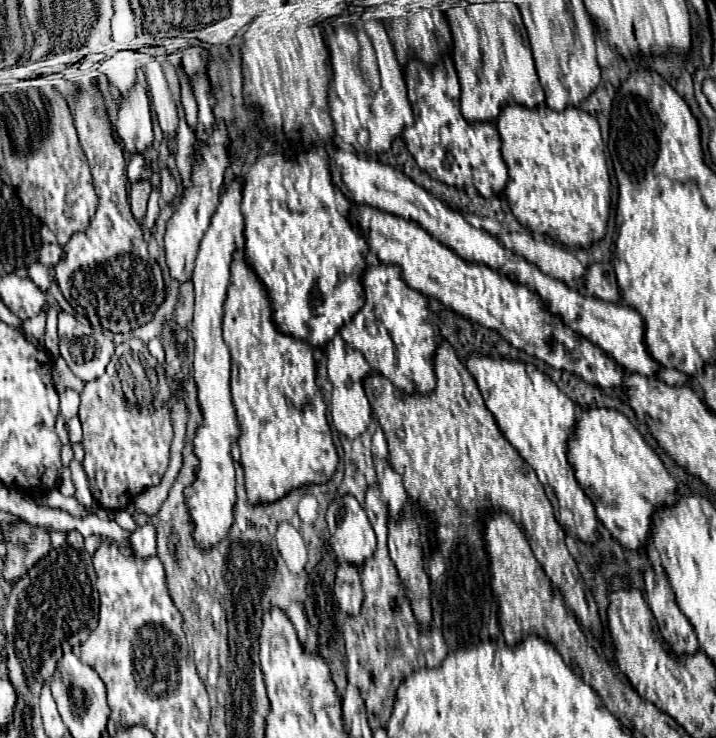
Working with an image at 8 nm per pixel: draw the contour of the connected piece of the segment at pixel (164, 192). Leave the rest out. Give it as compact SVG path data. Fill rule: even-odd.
M165 167L165 169L161 171L161 197L163 197L167 203L171 203L175 195L177 195L177 183L175 183L175 179L171 177L169 169Z

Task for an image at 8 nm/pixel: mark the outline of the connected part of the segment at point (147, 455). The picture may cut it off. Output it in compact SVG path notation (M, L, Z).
M105 373L103 379L85 383L79 419L85 449L81 465L89 477L91 493L101 507L121 511L131 503L131 497L161 481L169 463L169 445L173 439L171 415L161 391L153 397L153 407L123 407L123 393L115 389Z

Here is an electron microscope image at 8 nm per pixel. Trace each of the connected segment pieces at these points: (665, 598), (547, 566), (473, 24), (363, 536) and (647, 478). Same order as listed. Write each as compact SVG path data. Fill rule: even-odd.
M647 567L643 571L643 579L645 579L647 605L659 625L659 631L661 631L665 643L677 655L695 653L699 649L697 637L695 637L693 627L689 625L687 617L679 611L679 607L675 603L667 575L663 571L655 571L653 567Z
M439 341L435 355L433 355L433 367L437 377L437 387L429 395L421 393L405 393L399 391L391 381L381 377L379 373L369 375L363 379L365 395L373 407L375 419L383 427L387 435L389 445L389 463L393 469L403 477L403 485L407 495L421 505L425 511L429 511L429 517L435 521L435 541L441 545L427 555L425 569L431 579L431 605L433 605L433 623L439 625L443 631L443 637L447 641L449 651L463 649L469 645L477 645L477 641L489 641L499 637L499 625L497 625L497 603L489 589L489 561L487 553L483 551L481 541L481 525L477 523L479 513L485 507L501 509L505 511L525 533L537 561L541 563L545 575L553 581L553 585L561 591L565 603L569 609L579 617L579 621L593 631L593 635L601 635L601 621L597 615L597 605L591 595L591 589L585 585L575 559L569 555L565 547L565 533L561 525L555 521L553 507L549 499L545 497L543 485L539 483L535 471L519 457L519 453L511 447L511 443L503 437L499 431L495 417L487 411L481 393L477 389L475 379L467 371L467 367L459 361L455 349L449 345L449 341ZM397 431L403 431L405 437L397 437Z
M481 3L467 7L451 7L445 15L453 33L453 62L461 83L461 115L467 123L495 121L501 109L511 103L519 103L529 109L535 109L545 103L545 93L535 71L529 37L521 21L521 13L513 3Z
M337 495L327 509L325 521L329 545L339 559L361 567L373 555L375 533L365 509L353 495Z
M583 407L567 441L567 459L579 487L595 505L597 519L627 549L649 543L651 515L659 505L677 501L677 483L667 473L659 455L649 447L637 427L619 411L607 407Z

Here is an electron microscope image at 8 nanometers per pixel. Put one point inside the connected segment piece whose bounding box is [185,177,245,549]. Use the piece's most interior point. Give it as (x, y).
(211, 497)

